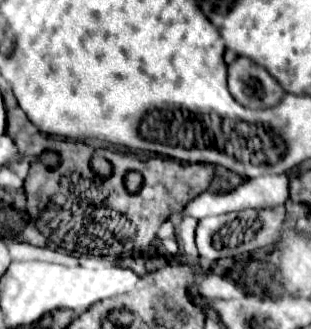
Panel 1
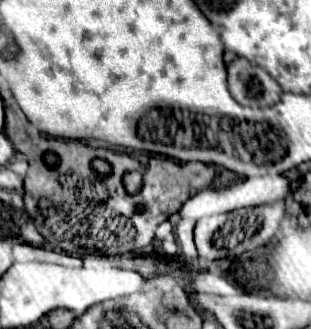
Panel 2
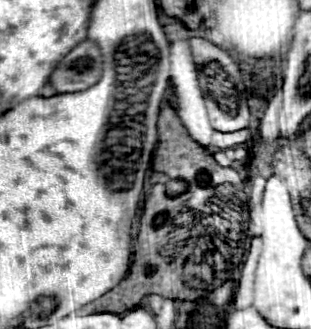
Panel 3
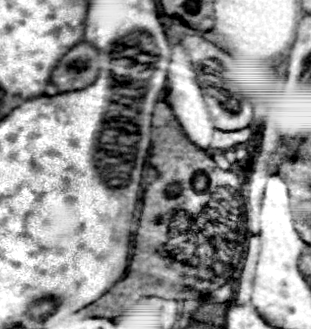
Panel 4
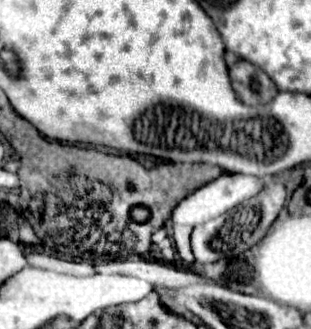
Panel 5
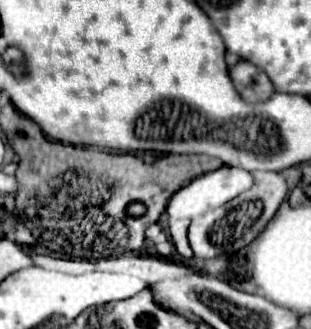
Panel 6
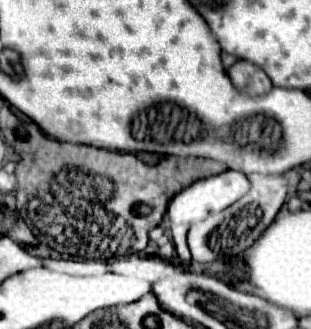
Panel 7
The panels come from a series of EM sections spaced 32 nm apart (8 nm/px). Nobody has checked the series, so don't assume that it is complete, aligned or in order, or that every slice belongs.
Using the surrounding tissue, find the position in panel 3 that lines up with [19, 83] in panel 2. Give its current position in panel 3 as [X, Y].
[76, 296]

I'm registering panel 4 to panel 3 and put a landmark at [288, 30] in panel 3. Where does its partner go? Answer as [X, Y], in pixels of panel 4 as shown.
[289, 30]

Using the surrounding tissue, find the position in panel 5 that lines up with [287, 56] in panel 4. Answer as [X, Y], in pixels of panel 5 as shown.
[265, 294]

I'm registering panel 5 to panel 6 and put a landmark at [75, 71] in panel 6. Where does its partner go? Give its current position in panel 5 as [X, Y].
[74, 70]

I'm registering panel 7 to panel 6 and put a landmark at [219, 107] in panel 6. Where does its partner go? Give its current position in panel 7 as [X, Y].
[220, 109]

